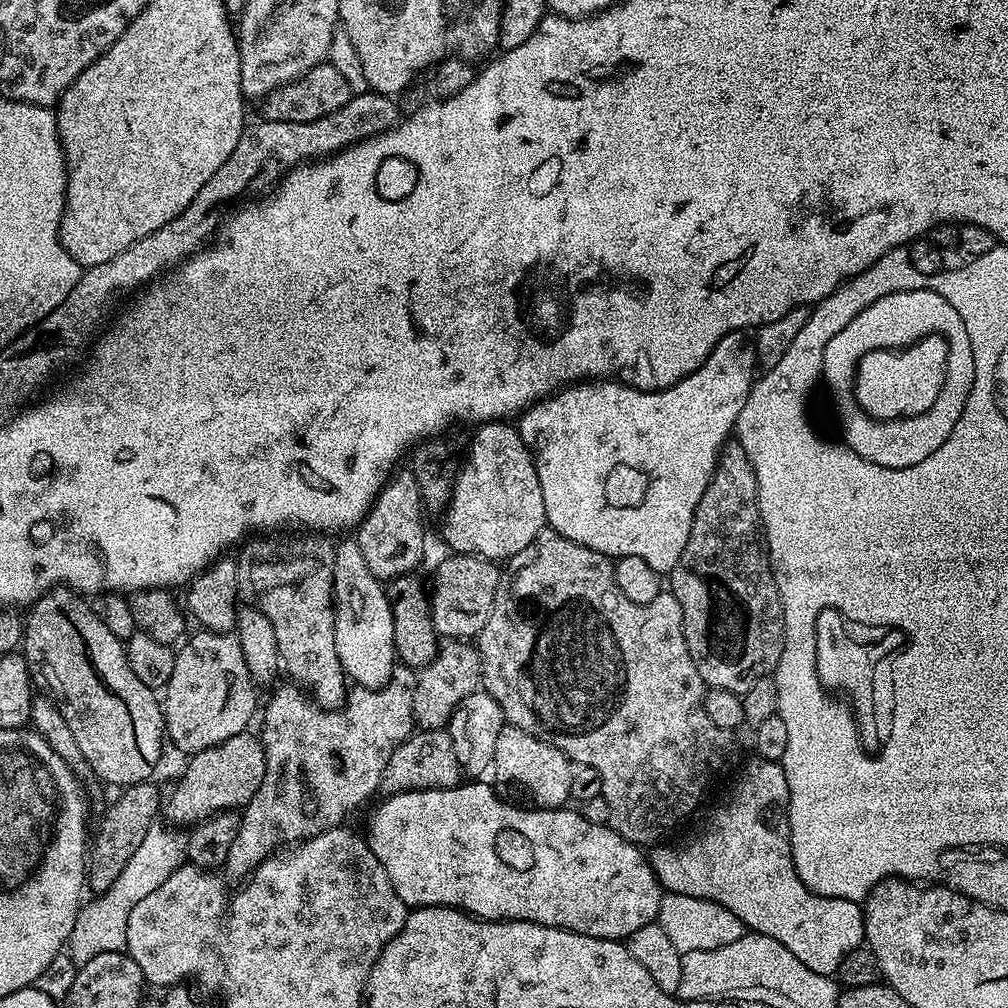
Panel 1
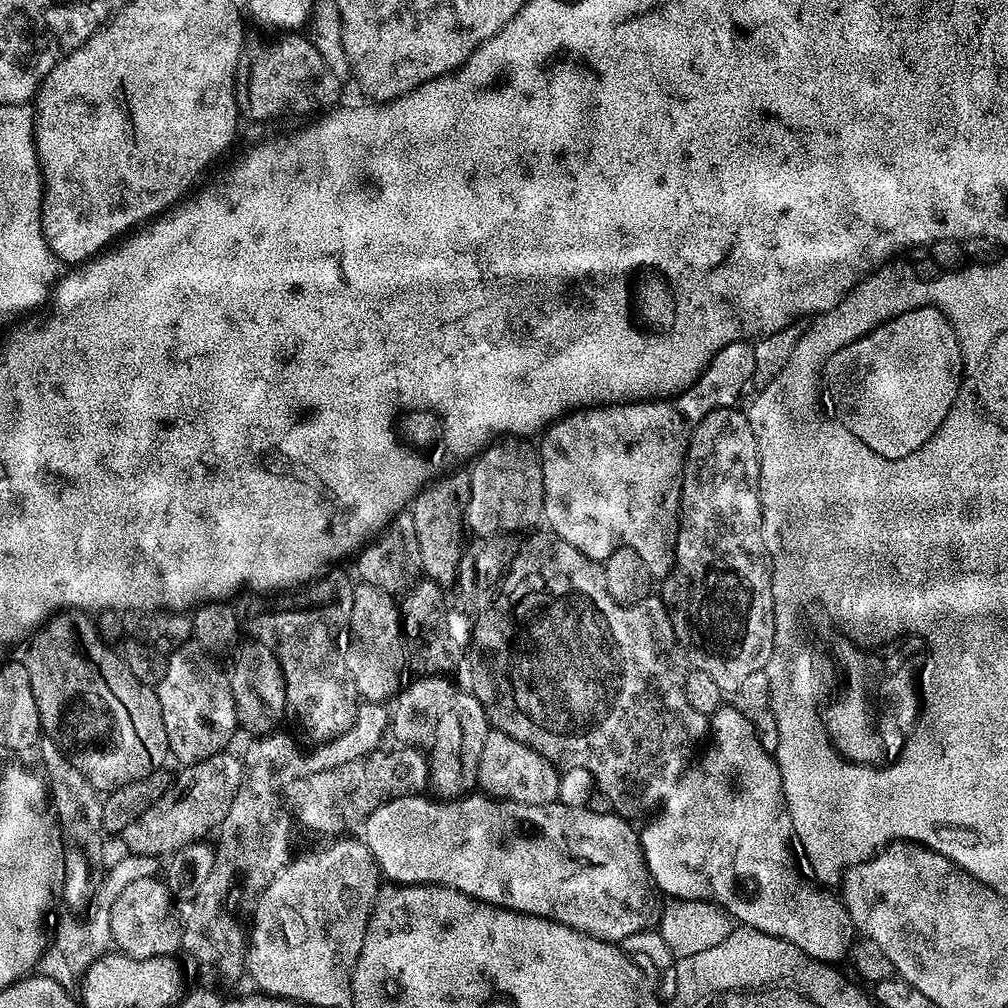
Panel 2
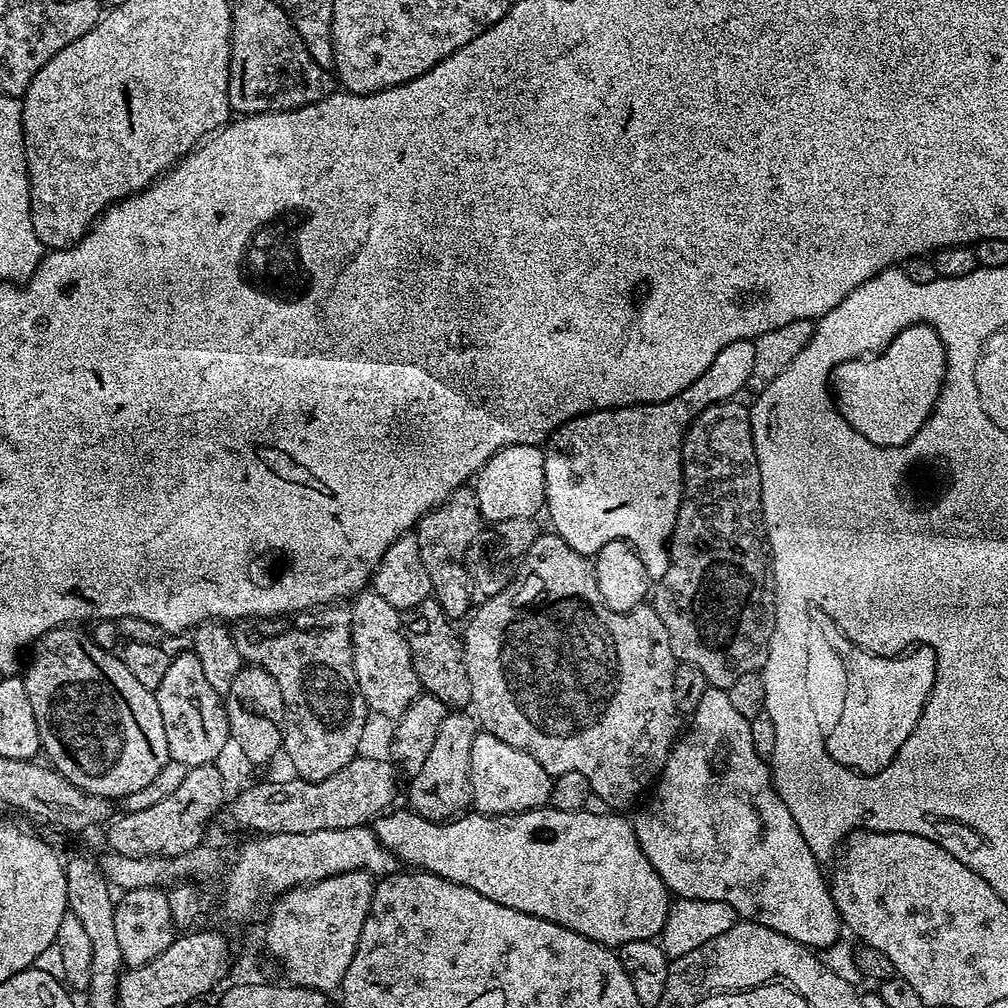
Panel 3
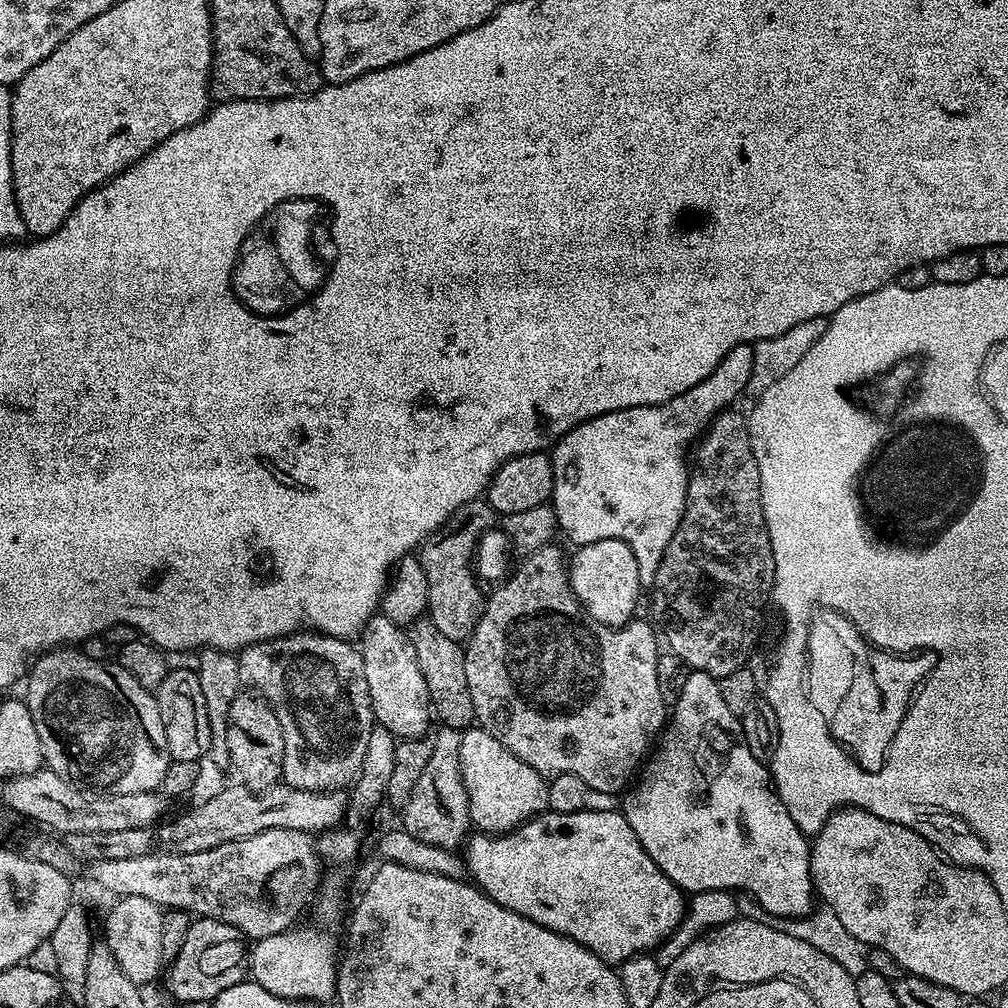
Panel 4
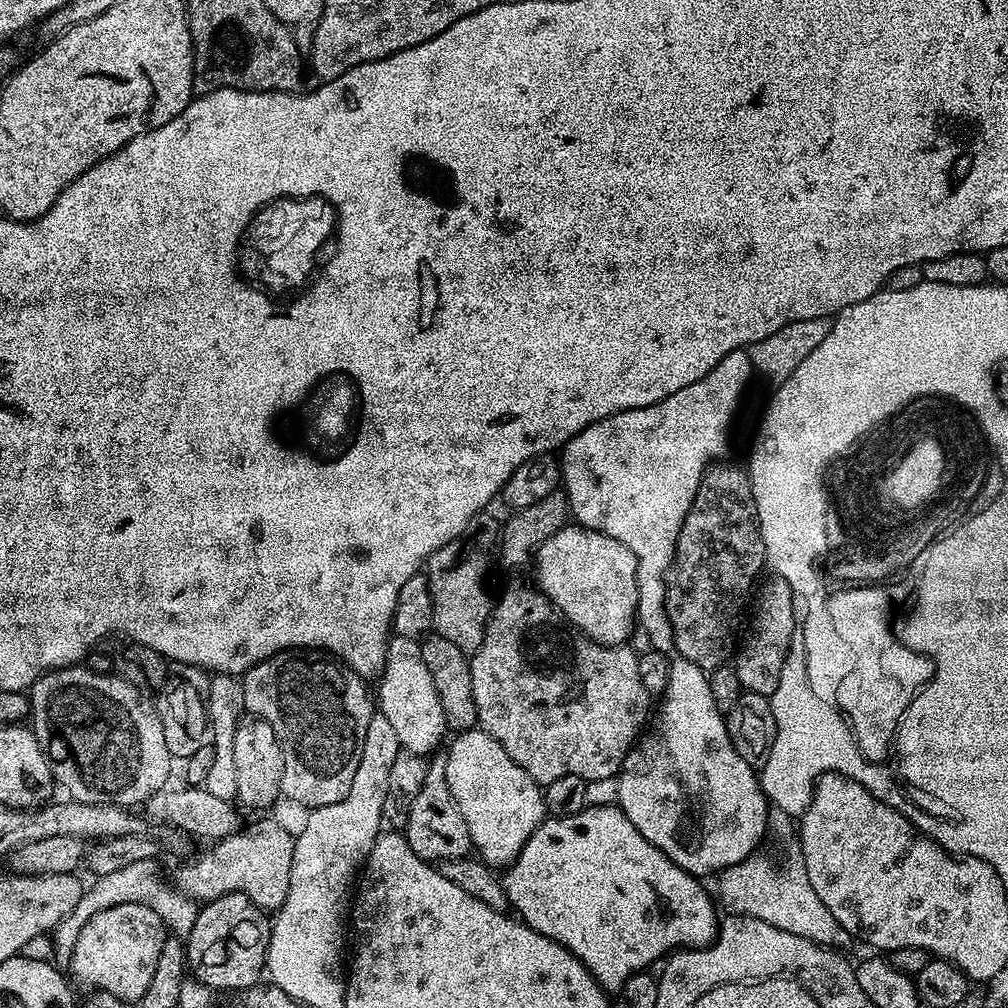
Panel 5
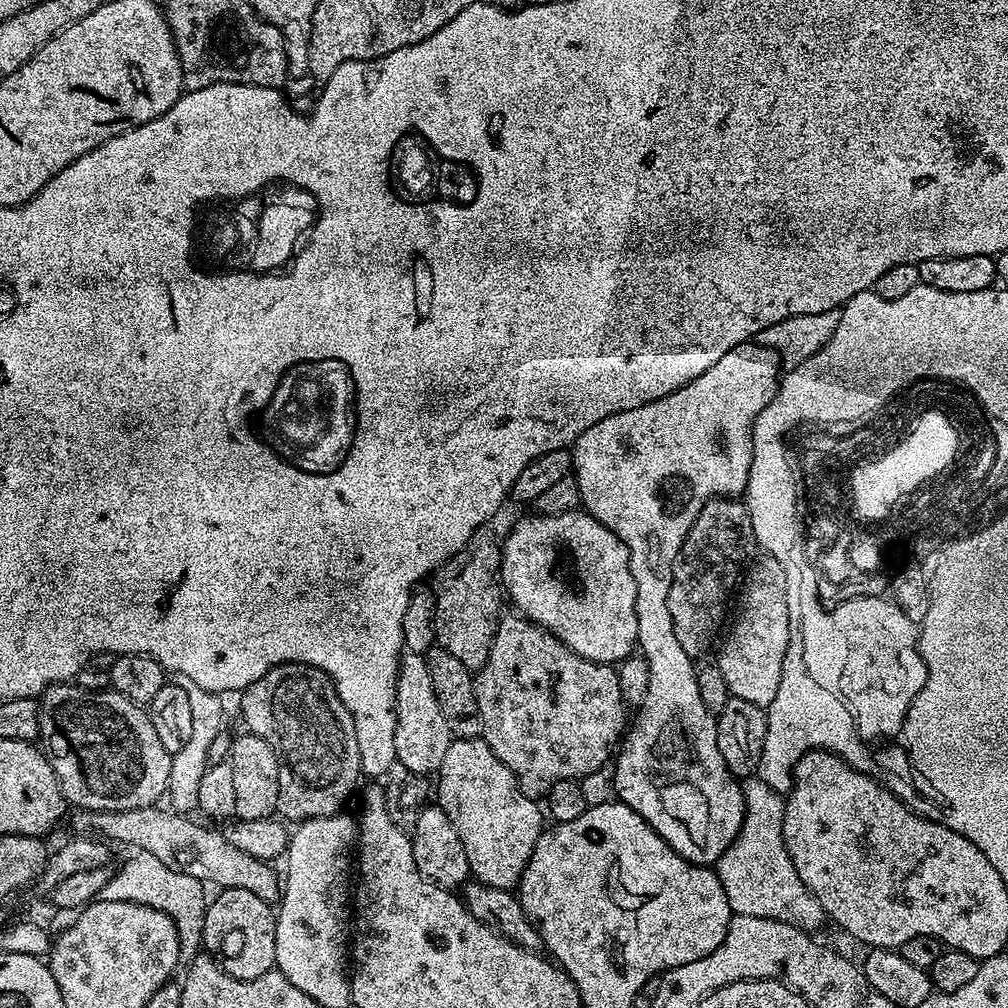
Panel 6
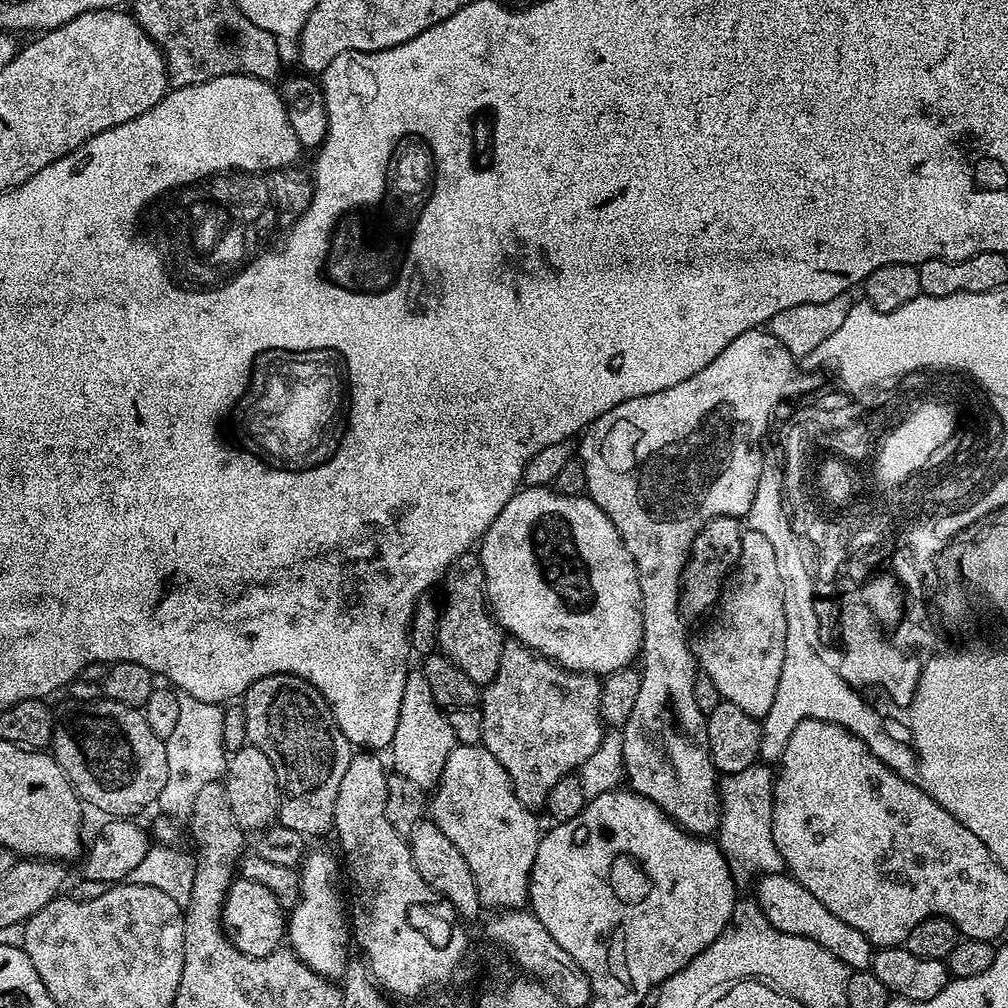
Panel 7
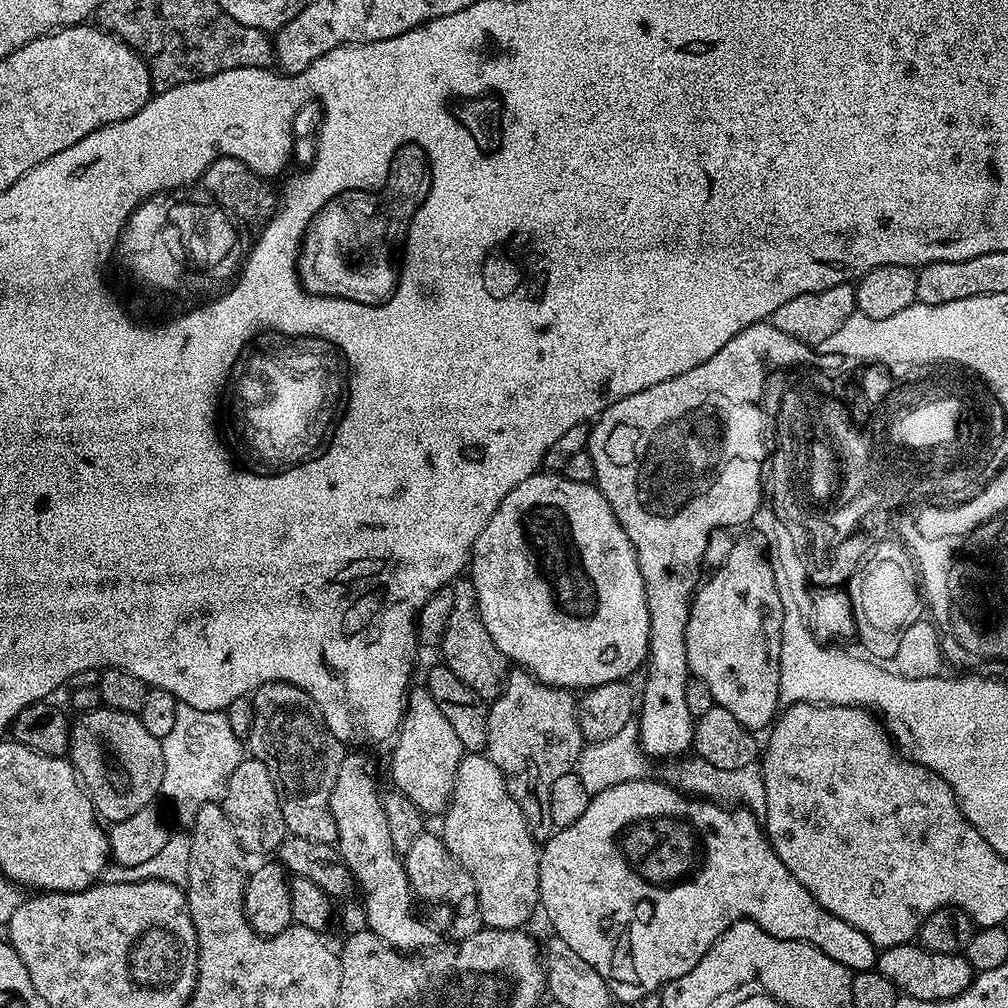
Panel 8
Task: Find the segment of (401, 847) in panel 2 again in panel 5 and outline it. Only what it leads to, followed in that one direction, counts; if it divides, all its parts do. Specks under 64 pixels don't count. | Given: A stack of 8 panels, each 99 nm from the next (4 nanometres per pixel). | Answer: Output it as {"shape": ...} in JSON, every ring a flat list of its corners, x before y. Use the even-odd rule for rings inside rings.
{"shape":[[618,806,586,807,573,816,554,816,545,819,544,823,538,826,538,830,534,830,534,834,530,834,526,846,522,846,518,858,507,865,504,874,505,876,502,876,504,893,508,896,509,905,513,909,516,907,515,915,525,924,530,925,538,934,558,942,563,948,573,952,586,966,586,970,590,970,590,974,599,982,601,988,609,994,619,993,623,989,624,983,634,973,651,969,653,967,651,964,655,960,663,961,665,957,677,950,706,948,718,935,718,915,716,916,718,908,713,897,708,897,707,890,700,885,703,883,686,870,682,870,682,866,675,864,666,854,662,854,662,850,658,850,658,846,646,842,646,838,642,838,642,834,638,834,634,822,630,822,630,818,626,818,626,814]]}

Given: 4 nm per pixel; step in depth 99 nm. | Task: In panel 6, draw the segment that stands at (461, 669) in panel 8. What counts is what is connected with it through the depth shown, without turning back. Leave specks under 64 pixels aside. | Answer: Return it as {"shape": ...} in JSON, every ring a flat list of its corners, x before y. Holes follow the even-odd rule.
{"shape":[[488,530,478,531,468,539,467,546,436,569,430,580,432,593,436,595,436,644,454,654,454,658,474,674,486,666,486,658,490,658,490,646,502,615,501,551,498,540]]}

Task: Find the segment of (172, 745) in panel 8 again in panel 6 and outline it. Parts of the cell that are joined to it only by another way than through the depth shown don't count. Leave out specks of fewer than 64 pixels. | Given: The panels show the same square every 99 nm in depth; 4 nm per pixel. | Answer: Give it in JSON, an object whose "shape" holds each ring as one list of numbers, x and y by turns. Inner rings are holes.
{"shape":[[177,671,169,673,169,681,181,687,182,690,189,695,190,711,193,715,193,730,191,730,190,739,186,742,182,749,172,755,171,774,168,779,167,799,170,798,169,805,177,812,185,814,191,813,197,804,198,785,202,780,202,774,208,766,208,748,215,735,224,730,224,708,217,693,204,690,202,686,198,686,186,674]]}

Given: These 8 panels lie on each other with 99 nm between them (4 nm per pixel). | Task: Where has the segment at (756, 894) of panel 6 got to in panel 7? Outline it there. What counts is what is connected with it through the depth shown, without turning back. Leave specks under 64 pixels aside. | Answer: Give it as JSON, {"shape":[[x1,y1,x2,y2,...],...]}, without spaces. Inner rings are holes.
{"shape":[[757,762,744,770,725,773,719,779,721,816,718,829,720,850,732,868,733,879,743,884,762,875,775,875,784,868,784,859,774,843,774,774,769,765]]}

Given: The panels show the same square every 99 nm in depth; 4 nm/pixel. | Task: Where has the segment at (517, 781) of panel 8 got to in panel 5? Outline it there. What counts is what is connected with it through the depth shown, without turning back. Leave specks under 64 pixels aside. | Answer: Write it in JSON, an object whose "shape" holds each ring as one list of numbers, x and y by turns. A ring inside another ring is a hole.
{"shape":[[516,584,498,596,492,606,492,615,488,617,488,623,484,625,482,646,478,646,478,650,471,653,470,682,474,686,474,706,479,727,490,733,500,743,502,750,506,750,506,754,510,754,510,758,514,758,514,762,522,766,522,770,526,770,526,774,530,774,530,778,534,778,534,782,538,785,543,786,555,782,557,778,566,778,566,774,574,774,587,781,615,777,620,771,626,754,636,743,650,716,650,708,648,712,650,697,646,686,642,686,642,674,638,674,640,657,635,651,632,653,628,646,594,642,590,637,572,627,556,611,551,600,545,598,543,592,535,587,532,588,527,588,524,584]]}

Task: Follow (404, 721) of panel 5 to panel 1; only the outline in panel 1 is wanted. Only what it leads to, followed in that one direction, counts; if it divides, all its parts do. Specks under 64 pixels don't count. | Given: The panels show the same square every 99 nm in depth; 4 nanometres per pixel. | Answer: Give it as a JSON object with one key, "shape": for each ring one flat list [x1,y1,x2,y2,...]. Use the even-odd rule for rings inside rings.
{"shape":[[348,538,336,544,332,599,336,609,334,646,338,646,345,677,362,688,385,688,398,667,392,601,382,581,370,574,370,566,366,566,366,558,362,558,362,550,355,539]]}

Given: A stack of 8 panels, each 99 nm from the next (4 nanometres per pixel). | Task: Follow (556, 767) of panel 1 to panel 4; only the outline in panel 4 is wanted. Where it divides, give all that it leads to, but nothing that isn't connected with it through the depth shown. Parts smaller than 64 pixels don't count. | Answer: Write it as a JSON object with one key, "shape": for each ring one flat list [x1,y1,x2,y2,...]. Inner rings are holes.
{"shape":[[473,726,463,729,462,750,460,751,460,780,466,786,468,795,468,819,473,829,484,834,510,832,520,824,525,824,534,816,539,816,548,807,548,786,534,766,526,766,522,758,510,754,498,738,494,738,485,728]]}

